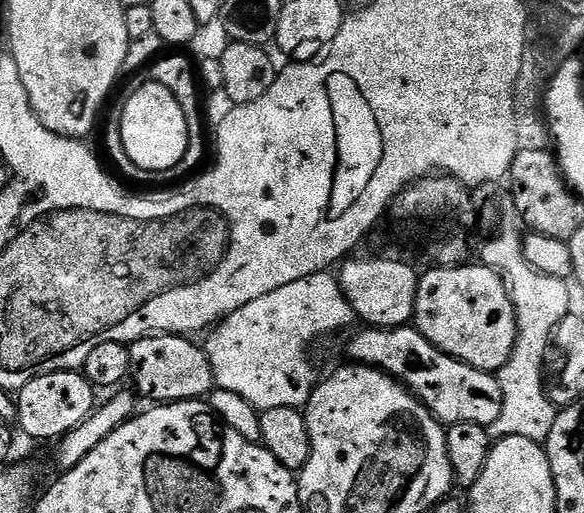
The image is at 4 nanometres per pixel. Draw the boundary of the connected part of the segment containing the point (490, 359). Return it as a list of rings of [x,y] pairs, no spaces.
[[[462,263],[452,267],[429,267],[426,273],[422,272],[420,274],[417,282],[417,298],[415,299],[415,311],[413,312],[412,324],[436,349],[443,351],[448,357],[453,357],[457,361],[466,361],[471,367],[483,369],[486,373],[496,374],[497,370],[502,369],[511,359],[513,348],[517,342],[517,316],[515,315],[515,307],[511,303],[511,295],[507,291],[505,280],[495,270],[489,269],[486,265],[480,263],[474,263],[474,265],[469,264]]]

